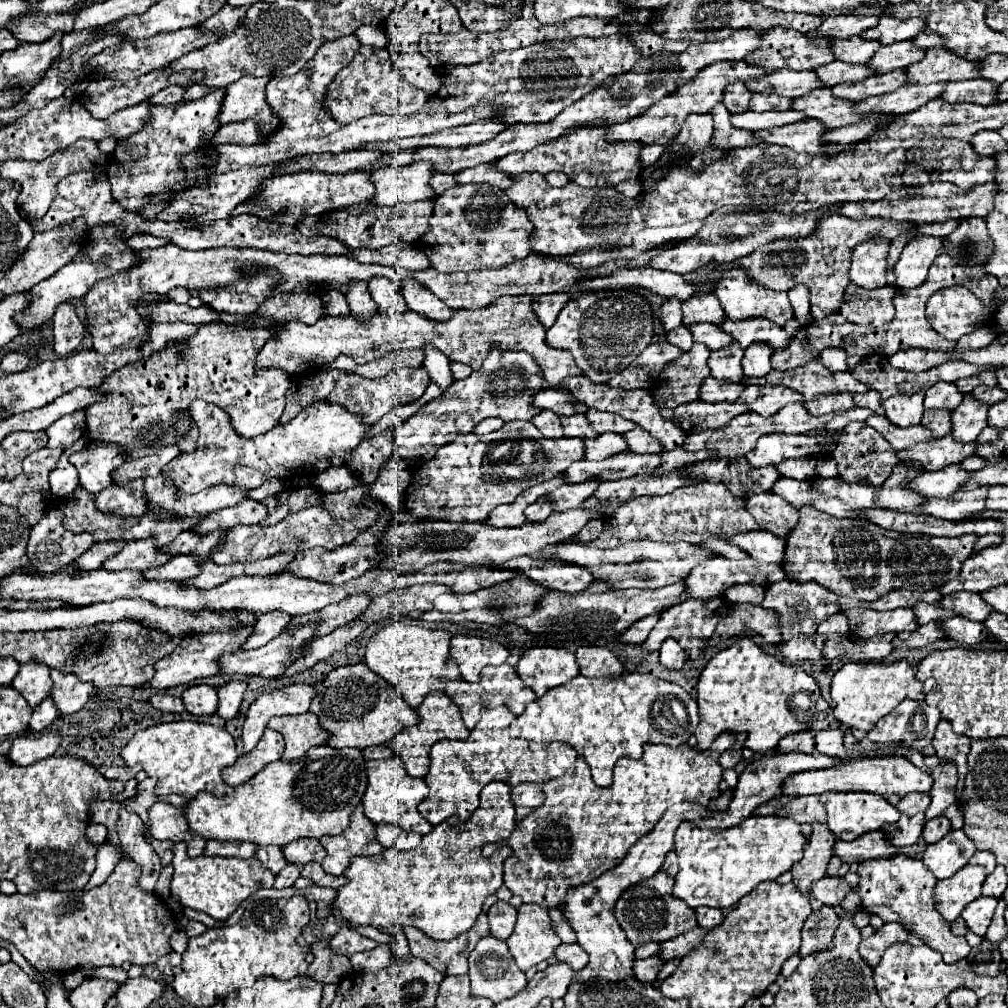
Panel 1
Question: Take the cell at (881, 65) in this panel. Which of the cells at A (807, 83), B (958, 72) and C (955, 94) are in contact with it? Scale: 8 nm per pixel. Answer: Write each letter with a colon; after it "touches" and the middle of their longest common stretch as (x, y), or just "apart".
A: apart
B: touches (917, 61)
C: apart

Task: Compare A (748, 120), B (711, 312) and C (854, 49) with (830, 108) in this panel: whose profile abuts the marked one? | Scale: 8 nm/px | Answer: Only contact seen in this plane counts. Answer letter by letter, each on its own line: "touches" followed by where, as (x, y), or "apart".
A: touches (798, 111)
B: apart
C: apart

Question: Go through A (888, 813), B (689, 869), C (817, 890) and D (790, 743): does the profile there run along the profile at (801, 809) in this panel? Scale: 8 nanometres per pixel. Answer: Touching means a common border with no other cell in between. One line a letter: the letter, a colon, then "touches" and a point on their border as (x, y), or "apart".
A: touches (826, 813)
B: touches (789, 818)
C: apart
D: apart

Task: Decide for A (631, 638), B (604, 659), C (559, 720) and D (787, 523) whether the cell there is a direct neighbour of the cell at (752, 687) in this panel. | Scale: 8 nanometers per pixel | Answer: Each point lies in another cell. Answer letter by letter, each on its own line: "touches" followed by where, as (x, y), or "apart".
A: apart
B: apart
C: touches (698, 715)
D: apart

